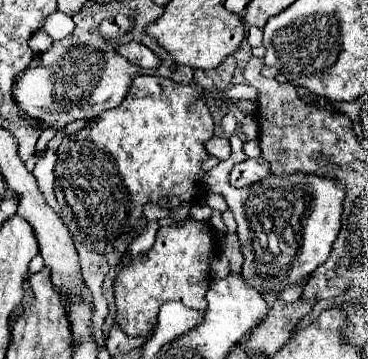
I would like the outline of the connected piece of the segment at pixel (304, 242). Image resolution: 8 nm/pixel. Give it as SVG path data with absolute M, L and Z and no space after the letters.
M234 135L230 138L232 148L231 157L226 161L220 161L212 171L206 175L206 185L212 193L220 193L228 209L232 211L236 219L236 235L242 247L244 265L242 265L242 277L246 279L248 287L254 287L260 295L268 293L280 293L290 285L300 283L302 279L308 279L314 269L318 269L322 263L326 263L332 243L340 231L340 215L342 215L342 199L346 195L346 189L342 183L318 175L288 175L288 177L276 177L270 175L260 183L254 183L244 189L236 189L229 182L229 174L236 163L247 159L243 151L243 141Z

